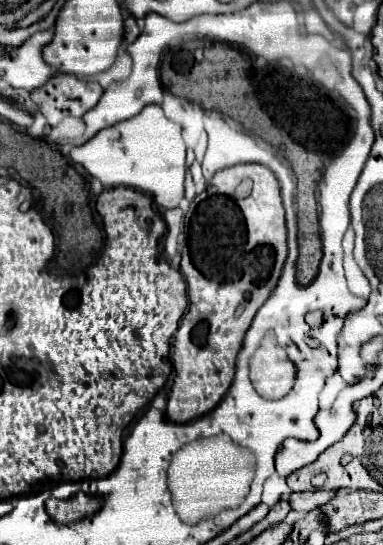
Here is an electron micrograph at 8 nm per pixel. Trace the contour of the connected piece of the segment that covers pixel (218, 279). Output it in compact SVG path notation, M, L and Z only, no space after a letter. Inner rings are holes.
M240 163L234 167L226 167L218 171L210 179L208 189L194 199L194 215L190 219L188 241L186 241L186 249L182 251L182 263L180 263L180 273L186 281L188 309L182 315L180 325L172 337L172 361L176 367L176 377L166 407L168 419L186 423L190 419L202 417L208 411L212 411L216 403L220 403L220 399L226 395L234 379L236 357L238 351L242 349L244 335L256 311L276 289L276 283L282 275L282 267L288 257L286 235L288 231L286 231L280 183L276 181L276 175L266 165ZM246 177L254 181L252 191L248 197L236 199L232 193Z

